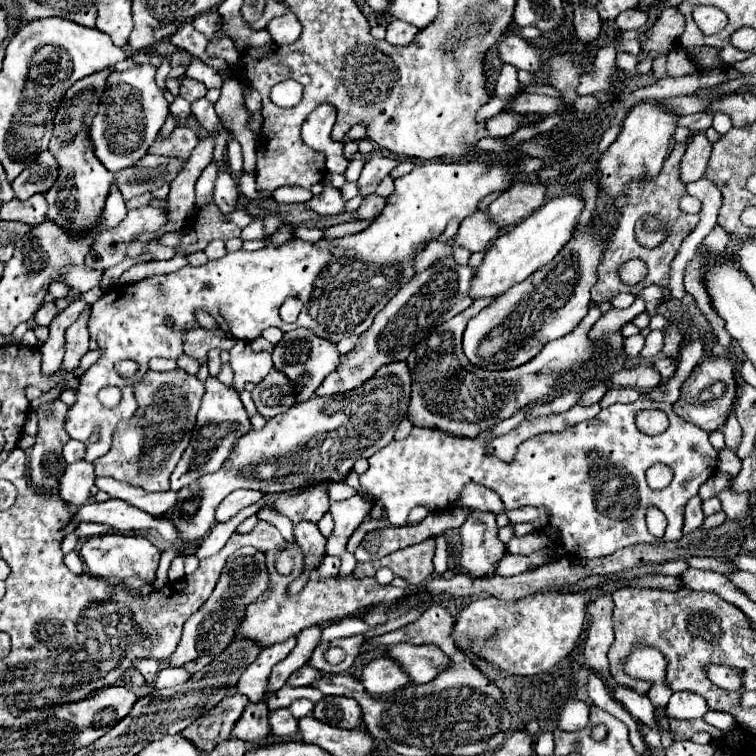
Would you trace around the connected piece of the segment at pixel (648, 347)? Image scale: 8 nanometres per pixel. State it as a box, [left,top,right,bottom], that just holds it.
[638,331,664,359]

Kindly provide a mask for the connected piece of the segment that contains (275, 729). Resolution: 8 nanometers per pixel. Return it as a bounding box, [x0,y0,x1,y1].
[268,709,298,737]

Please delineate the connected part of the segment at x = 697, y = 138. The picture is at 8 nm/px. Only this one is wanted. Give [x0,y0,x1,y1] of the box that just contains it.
[682,131,712,183]

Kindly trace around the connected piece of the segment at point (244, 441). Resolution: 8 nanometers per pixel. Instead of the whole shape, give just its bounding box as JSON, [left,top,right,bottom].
[170,361,410,543]

